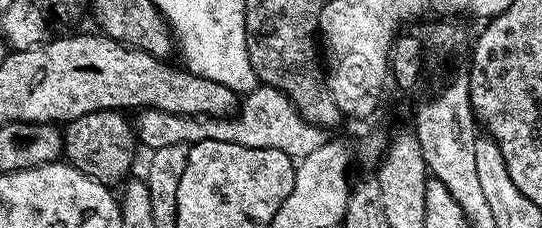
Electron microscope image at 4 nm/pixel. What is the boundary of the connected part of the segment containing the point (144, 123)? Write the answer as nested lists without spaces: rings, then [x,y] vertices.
[[[259,85],[246,94],[233,116],[185,116],[158,109],[140,110],[134,120],[134,133],[137,134],[138,144],[150,151],[159,147],[217,141],[239,143],[240,146],[256,149],[279,150],[297,161],[311,155],[327,140],[327,135],[324,135],[326,132],[320,126],[303,120],[289,97],[281,89],[270,85]]]

